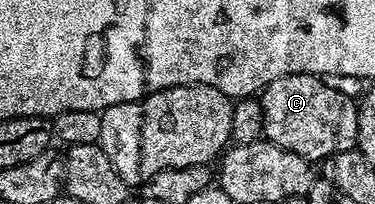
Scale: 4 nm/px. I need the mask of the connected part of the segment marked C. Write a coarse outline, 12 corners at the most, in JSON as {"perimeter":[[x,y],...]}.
{"perimeter":[[315,74],[259,95],[263,137],[313,164],[356,149],[358,106]]}

